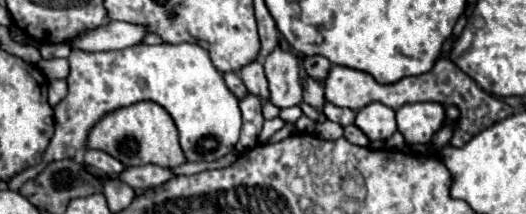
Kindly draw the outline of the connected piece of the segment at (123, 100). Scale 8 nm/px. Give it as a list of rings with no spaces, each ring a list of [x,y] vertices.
[[[162,43],[162,45],[134,45],[120,51],[72,51],[68,75],[68,95],[54,107],[56,131],[48,143],[42,165],[24,171],[20,183],[34,177],[36,171],[44,169],[46,163],[74,157],[76,151],[86,149],[90,129],[108,113],[130,107],[140,101],[152,101],[164,107],[174,119],[180,145],[188,161],[216,161],[226,153],[232,153],[240,127],[242,115],[238,99],[226,87],[222,73],[214,69],[210,55],[196,43]]]

